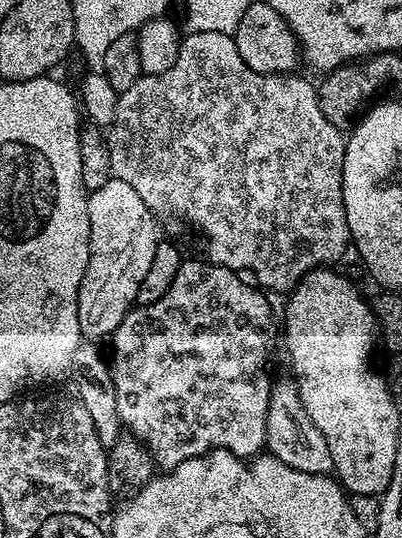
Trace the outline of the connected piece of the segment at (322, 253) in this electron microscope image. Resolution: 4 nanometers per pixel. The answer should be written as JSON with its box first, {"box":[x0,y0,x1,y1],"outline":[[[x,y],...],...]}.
{"box":[106,31,350,292],"outline":[[[194,31],[181,38],[178,57],[174,60],[174,65],[170,65],[170,69],[157,75],[143,74],[138,81],[134,81],[134,85],[130,85],[130,89],[119,92],[117,113],[111,127],[106,131],[110,149],[110,169],[114,179],[121,179],[130,185],[152,212],[160,213],[165,207],[184,219],[193,219],[204,230],[204,239],[208,242],[207,258],[211,262],[217,267],[228,267],[237,273],[254,273],[256,283],[269,292],[291,292],[303,275],[336,265],[343,257],[344,250],[347,247],[349,250],[350,247],[346,209],[342,201],[342,165],[346,139],[341,128],[330,125],[330,121],[322,117],[317,88],[313,84],[311,87],[306,80],[299,79],[297,75],[255,72],[242,61],[232,35]]]}

